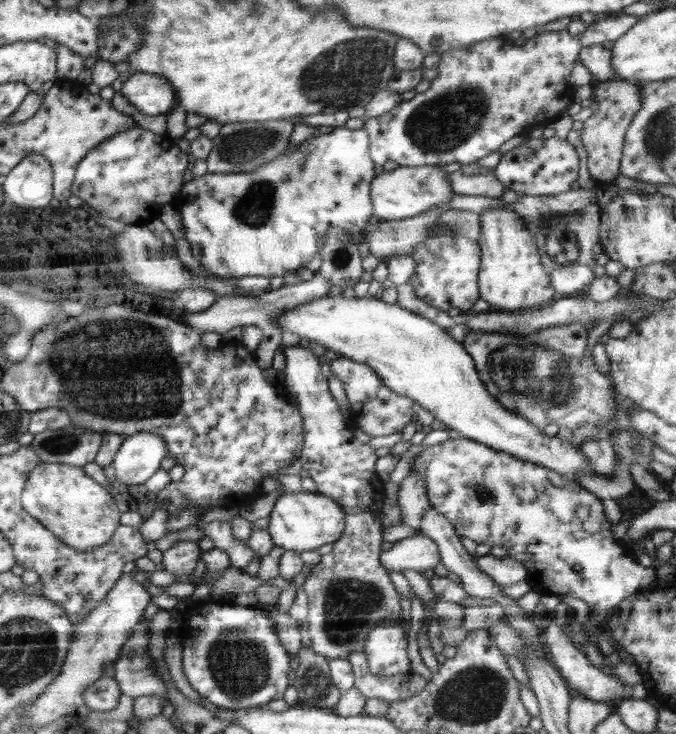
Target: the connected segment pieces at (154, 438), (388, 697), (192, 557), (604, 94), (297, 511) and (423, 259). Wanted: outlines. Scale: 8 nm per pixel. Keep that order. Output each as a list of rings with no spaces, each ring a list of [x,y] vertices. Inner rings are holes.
[[[150,432],[132,433],[124,437],[112,460],[115,478],[126,484],[142,484],[160,469],[166,454],[168,446],[162,436]]]
[[[362,651],[350,654],[347,660],[353,671],[353,688],[366,698],[378,698],[392,703],[414,697],[427,684],[422,676],[412,672],[386,677],[370,674],[367,657]]]
[[[179,541],[163,552],[162,566],[175,576],[190,576],[201,559],[201,553],[198,542]]]
[[[606,80],[593,87],[592,98],[597,101],[598,109],[585,121],[579,130],[581,146],[584,146],[588,158],[590,177],[597,181],[613,182],[620,175],[623,142],[626,131],[632,122],[634,114],[640,110],[640,88],[630,80]]]
[[[304,490],[284,493],[278,497],[269,514],[267,529],[273,545],[284,547],[286,551],[302,553],[336,542],[344,530],[344,516],[344,509],[331,496]]]
[[[452,235],[428,236],[417,244],[411,257],[416,266],[407,283],[414,288],[416,297],[426,304],[443,311],[458,308],[462,312],[468,312],[481,298],[478,281],[481,250],[475,241]]]

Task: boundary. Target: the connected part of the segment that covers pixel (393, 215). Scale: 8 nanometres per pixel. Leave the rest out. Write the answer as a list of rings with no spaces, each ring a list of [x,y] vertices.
[[[438,165],[420,167],[397,167],[391,172],[383,171],[371,183],[370,199],[373,214],[379,220],[403,220],[419,216],[453,200],[455,193],[449,173]]]

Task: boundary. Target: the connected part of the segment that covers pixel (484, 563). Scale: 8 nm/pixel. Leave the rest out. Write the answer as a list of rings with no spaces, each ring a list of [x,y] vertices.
[[[490,552],[476,557],[475,561],[480,570],[502,586],[518,584],[527,576],[527,568],[510,556],[500,558]]]

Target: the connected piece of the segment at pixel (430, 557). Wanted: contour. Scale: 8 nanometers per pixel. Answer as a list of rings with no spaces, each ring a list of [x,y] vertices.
[[[419,530],[414,536],[402,538],[392,544],[392,548],[382,551],[380,564],[388,572],[402,572],[402,570],[434,569],[440,562],[440,552],[437,544]]]

